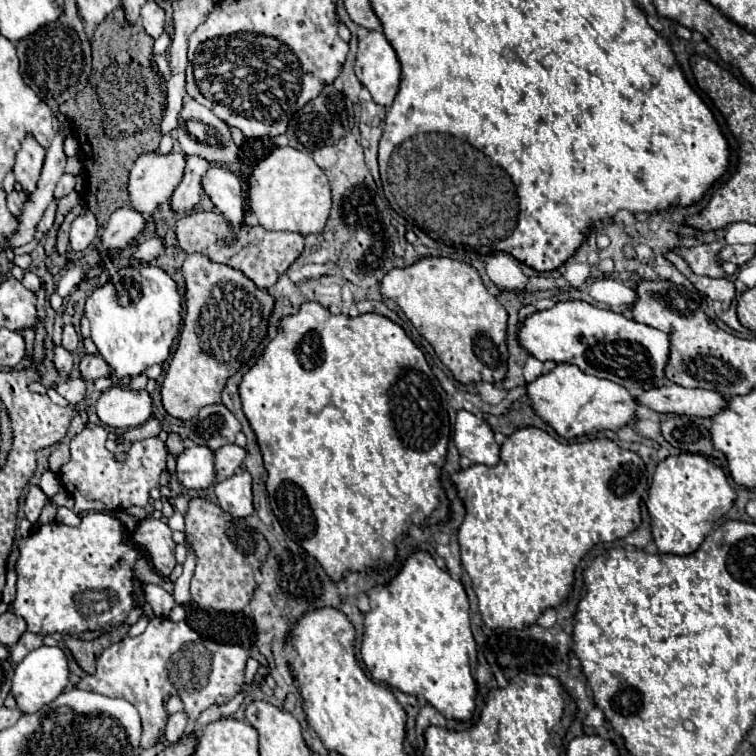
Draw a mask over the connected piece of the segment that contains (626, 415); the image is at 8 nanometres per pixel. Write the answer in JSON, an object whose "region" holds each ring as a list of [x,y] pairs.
{"region":[[[560,363],[550,373],[540,375],[526,385],[532,411],[548,423],[560,437],[574,439],[590,435],[600,429],[618,429],[632,421],[636,411],[636,399],[620,385],[610,379],[598,379],[582,373],[576,365]]]}

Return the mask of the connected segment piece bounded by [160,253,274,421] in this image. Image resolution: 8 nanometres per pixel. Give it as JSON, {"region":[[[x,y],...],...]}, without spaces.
{"region":[[[200,253],[188,255],[180,271],[186,281],[186,317],[160,393],[164,409],[186,421],[196,417],[200,407],[218,403],[226,379],[252,357],[266,335],[274,299],[240,271],[212,263]]]}

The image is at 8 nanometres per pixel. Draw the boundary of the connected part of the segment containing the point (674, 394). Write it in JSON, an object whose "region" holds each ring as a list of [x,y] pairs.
{"region":[[[664,385],[644,391],[636,397],[640,405],[656,413],[712,417],[726,407],[726,399],[708,389],[686,389],[680,385]]]}

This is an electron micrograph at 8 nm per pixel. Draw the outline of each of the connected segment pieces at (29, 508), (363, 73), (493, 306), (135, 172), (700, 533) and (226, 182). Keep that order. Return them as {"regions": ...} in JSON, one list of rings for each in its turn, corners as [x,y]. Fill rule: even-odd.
{"regions":[[[[30,485],[28,489],[28,495],[26,495],[26,501],[24,501],[24,515],[26,519],[34,525],[40,517],[40,511],[42,507],[49,502],[49,498],[42,493],[42,489],[38,485]]],[[[368,31],[358,43],[356,77],[370,91],[374,103],[390,107],[400,85],[400,63],[392,45],[380,31]]],[[[420,257],[408,267],[390,269],[382,279],[382,295],[398,303],[456,381],[498,383],[504,379],[508,313],[488,293],[472,265],[448,257]]],[[[144,153],[136,159],[128,183],[128,207],[142,215],[150,215],[162,205],[182,179],[184,155],[182,153]]],[[[696,453],[670,455],[658,463],[652,485],[648,489],[650,531],[660,553],[690,555],[712,531],[714,521],[722,517],[734,503],[736,493],[728,485],[724,471]]],[[[212,163],[202,177],[202,189],[232,227],[242,223],[244,197],[240,179],[226,165]]]]}

